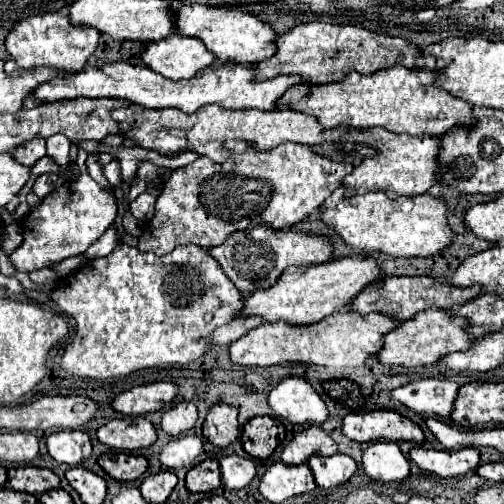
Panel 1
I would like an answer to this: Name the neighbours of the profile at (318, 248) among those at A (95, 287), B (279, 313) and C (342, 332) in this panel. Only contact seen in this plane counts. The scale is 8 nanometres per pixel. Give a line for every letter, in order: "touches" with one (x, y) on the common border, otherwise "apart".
A: touches (223, 272)
B: touches (283, 271)
C: apart

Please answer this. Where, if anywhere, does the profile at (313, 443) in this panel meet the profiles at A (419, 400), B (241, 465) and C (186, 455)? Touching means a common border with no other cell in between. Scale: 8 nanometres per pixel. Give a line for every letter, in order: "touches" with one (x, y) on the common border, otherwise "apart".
A: apart
B: apart
C: apart

